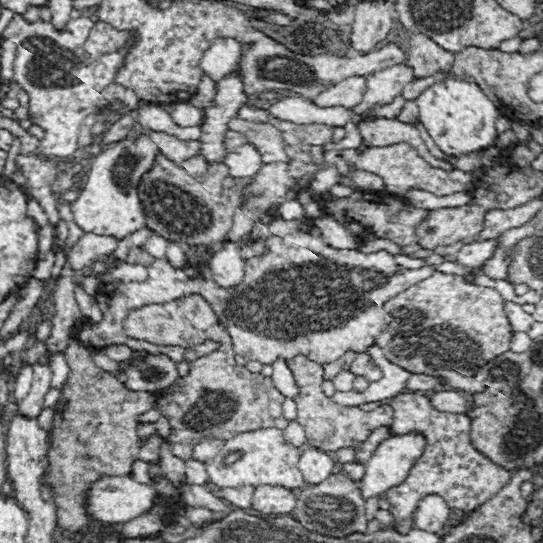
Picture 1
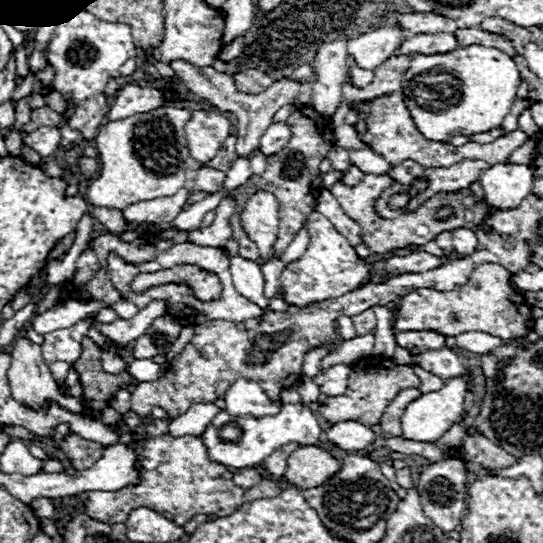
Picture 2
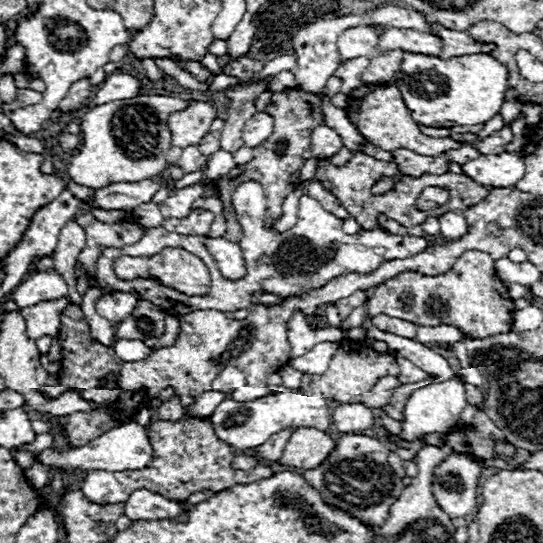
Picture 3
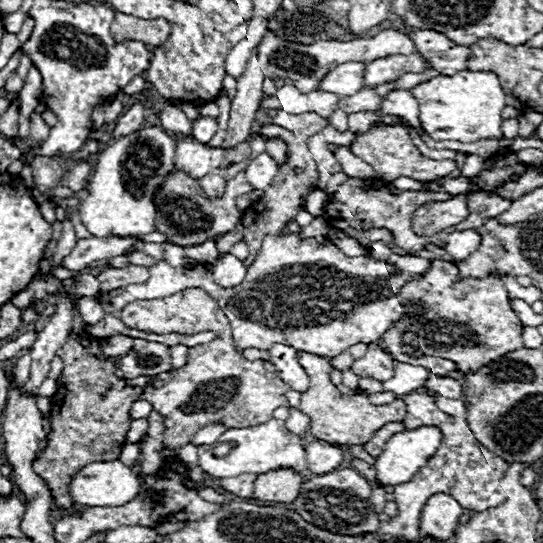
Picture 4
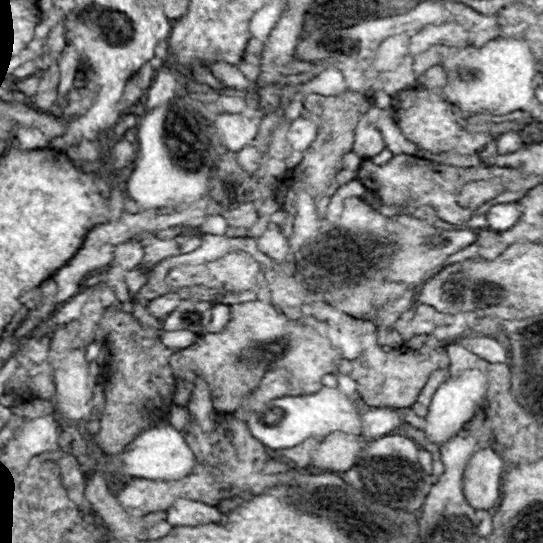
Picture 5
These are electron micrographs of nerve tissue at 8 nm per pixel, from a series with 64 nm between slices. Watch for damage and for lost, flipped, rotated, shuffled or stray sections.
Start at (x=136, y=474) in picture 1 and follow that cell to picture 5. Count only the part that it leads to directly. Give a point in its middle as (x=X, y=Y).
(x=179, y=419)

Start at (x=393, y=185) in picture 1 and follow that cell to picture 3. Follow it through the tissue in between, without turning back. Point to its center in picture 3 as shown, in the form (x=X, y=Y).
(x=379, y=112)

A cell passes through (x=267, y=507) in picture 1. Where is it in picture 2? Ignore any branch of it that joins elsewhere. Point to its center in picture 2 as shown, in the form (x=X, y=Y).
(x=309, y=467)

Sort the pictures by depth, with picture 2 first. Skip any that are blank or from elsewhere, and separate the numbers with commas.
2, 3, 5, 4, 1

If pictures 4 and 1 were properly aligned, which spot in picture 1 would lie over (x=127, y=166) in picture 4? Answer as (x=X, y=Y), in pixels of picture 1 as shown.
(x=120, y=164)

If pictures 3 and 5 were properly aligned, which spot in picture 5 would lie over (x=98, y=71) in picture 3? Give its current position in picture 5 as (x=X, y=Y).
(x=147, y=65)

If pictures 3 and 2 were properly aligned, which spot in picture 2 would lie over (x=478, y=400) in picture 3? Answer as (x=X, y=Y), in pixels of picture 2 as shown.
(x=470, y=408)

